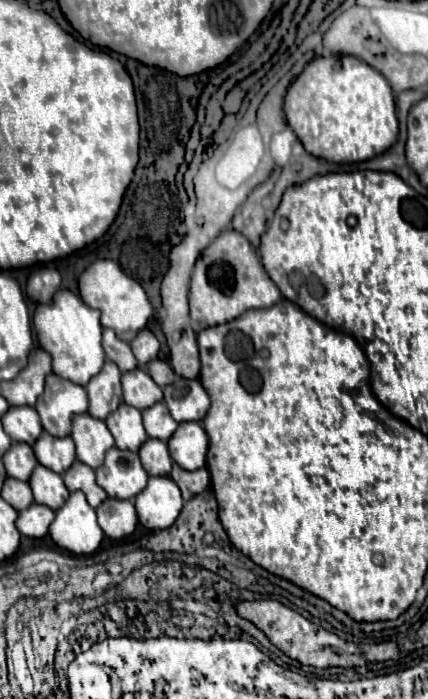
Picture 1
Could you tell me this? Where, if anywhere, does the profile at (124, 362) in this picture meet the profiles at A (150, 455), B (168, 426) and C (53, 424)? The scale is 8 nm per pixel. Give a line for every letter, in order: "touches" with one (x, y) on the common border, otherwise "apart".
A: apart
B: apart
C: apart

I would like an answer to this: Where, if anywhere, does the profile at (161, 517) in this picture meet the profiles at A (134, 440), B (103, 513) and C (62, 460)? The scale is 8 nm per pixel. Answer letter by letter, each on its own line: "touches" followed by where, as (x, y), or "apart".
A: apart
B: touches (135, 510)
C: apart

